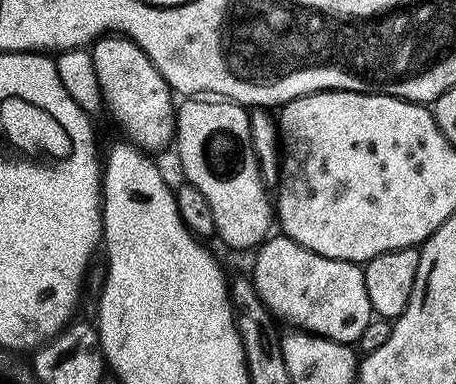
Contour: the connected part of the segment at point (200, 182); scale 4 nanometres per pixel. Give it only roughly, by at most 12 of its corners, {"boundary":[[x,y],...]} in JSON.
{"boundary":[[222,98],[177,108],[186,183],[231,248],[268,239],[273,204],[249,112]]}

